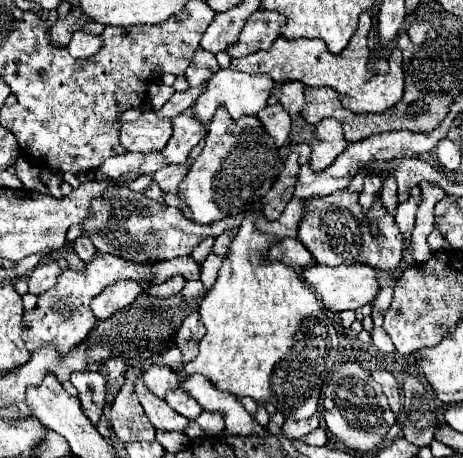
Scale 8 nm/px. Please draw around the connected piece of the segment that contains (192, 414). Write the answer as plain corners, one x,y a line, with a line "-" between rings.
181,386
173,388
171,392
167,392
165,402
167,402
175,412
179,412
181,416
185,416
187,420
195,420
195,418
201,414
201,410
203,410
203,408
199,406
199,402
195,402
191,396
187,396
187,394
181,390

